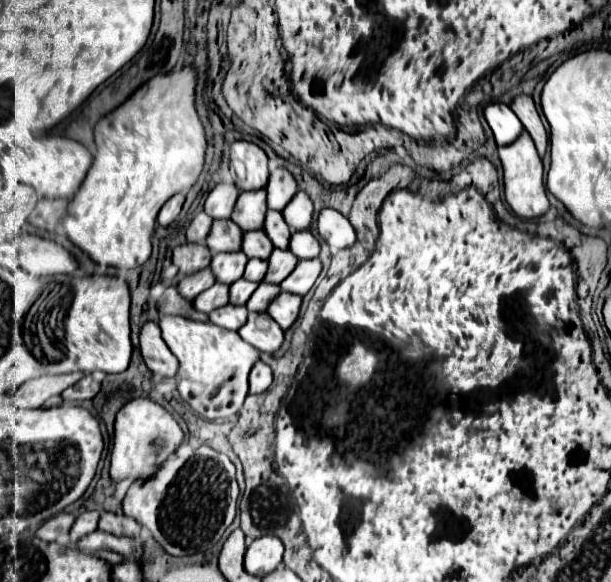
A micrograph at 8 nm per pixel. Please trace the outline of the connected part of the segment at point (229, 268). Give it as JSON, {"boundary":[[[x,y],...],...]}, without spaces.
{"boundary":[[[238,251],[238,253],[218,253],[218,255],[212,257],[210,269],[212,269],[218,283],[232,285],[236,279],[240,279],[244,275],[246,261],[248,261],[248,257],[244,257],[242,251]]]}

